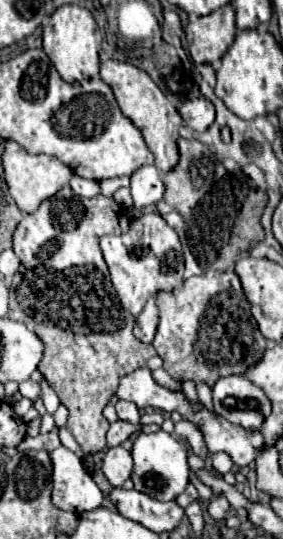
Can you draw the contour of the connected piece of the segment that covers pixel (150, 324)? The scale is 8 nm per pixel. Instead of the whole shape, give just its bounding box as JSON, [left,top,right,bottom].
[135,296,159,342]

